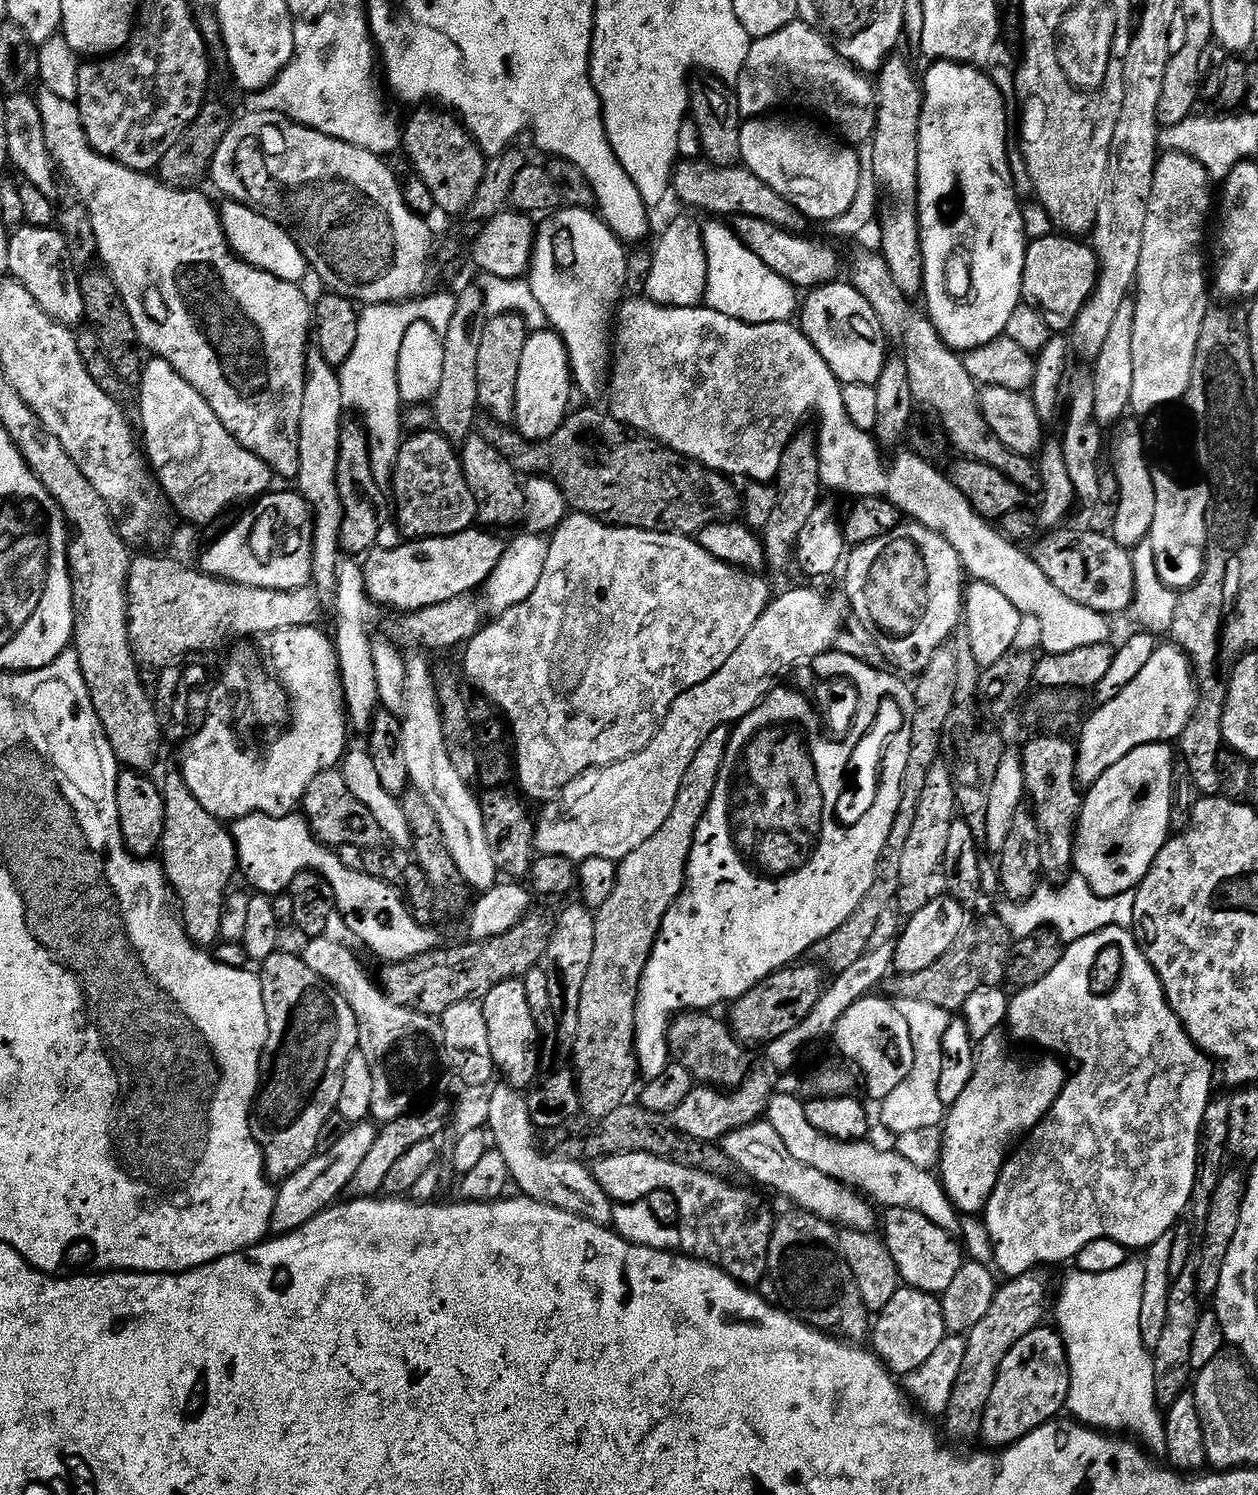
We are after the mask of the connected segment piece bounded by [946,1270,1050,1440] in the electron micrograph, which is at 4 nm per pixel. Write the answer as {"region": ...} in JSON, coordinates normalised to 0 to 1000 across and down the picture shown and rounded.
{"region":[[[821,849],[812,854],[804,854],[801,859],[796,858],[792,863],[789,873],[776,887],[769,892],[768,908],[764,918],[758,926],[758,932],[752,944],[754,958],[763,963],[773,963],[780,960],[779,955],[784,946],[784,940],[787,938],[787,932],[790,932],[790,924],[793,924],[793,916],[803,906],[803,903],[816,892],[831,885],[830,874],[834,874],[833,854],[830,849]]]}

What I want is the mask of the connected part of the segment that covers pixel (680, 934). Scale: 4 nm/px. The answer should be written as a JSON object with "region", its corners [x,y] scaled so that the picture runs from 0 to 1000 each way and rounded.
{"region":[[[714,526],[714,532],[695,532],[692,539],[688,540],[688,543],[695,546],[694,541],[696,546],[684,550],[679,555],[666,555],[666,550],[658,550],[658,557],[655,557],[655,567],[652,567],[652,573],[645,575],[645,581],[639,581],[636,586],[630,586],[630,589],[623,589],[620,591],[602,589],[588,577],[583,577],[583,582],[566,582],[579,579],[556,579],[564,578],[564,574],[548,570],[544,596],[528,613],[525,627],[520,630],[507,662],[506,714],[511,722],[513,720],[518,724],[524,723],[525,719],[533,714],[531,688],[535,680],[548,676],[566,676],[568,672],[583,670],[603,660],[603,657],[606,657],[612,651],[635,643],[638,637],[645,637],[653,629],[663,625],[663,622],[666,622],[666,619],[669,619],[669,617],[672,617],[672,614],[682,609],[684,604],[695,594],[696,583],[703,573],[703,567],[717,536],[718,528],[719,526]]]}

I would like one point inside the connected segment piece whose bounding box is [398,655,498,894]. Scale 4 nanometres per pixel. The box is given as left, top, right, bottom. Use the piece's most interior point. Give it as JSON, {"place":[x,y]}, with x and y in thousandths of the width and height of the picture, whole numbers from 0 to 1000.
{"place":[342,516]}

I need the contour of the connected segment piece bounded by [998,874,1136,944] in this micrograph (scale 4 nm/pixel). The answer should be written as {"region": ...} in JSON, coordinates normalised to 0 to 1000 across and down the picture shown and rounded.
{"region":[[[851,585],[843,594],[826,592],[820,600],[812,604],[798,603],[793,608],[795,616],[800,619],[805,628],[811,628],[828,620],[836,620],[846,631],[850,631],[878,621],[896,621],[902,619],[902,596],[886,599],[874,599],[862,591],[861,587]]]}

